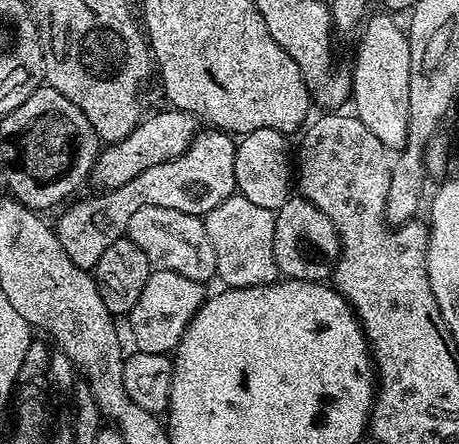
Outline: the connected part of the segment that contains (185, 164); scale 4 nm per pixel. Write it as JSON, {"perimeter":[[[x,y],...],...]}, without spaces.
{"perimeter":[[[204,129],[180,157],[140,173],[140,177],[128,181],[128,185],[94,193],[98,195],[82,199],[79,203],[71,202],[56,222],[56,234],[60,245],[64,245],[64,253],[68,253],[70,260],[78,267],[94,268],[104,249],[108,249],[112,241],[126,235],[132,213],[141,207],[180,209],[180,213],[204,217],[216,209],[216,205],[235,194],[236,151],[235,140],[227,132]]]}

